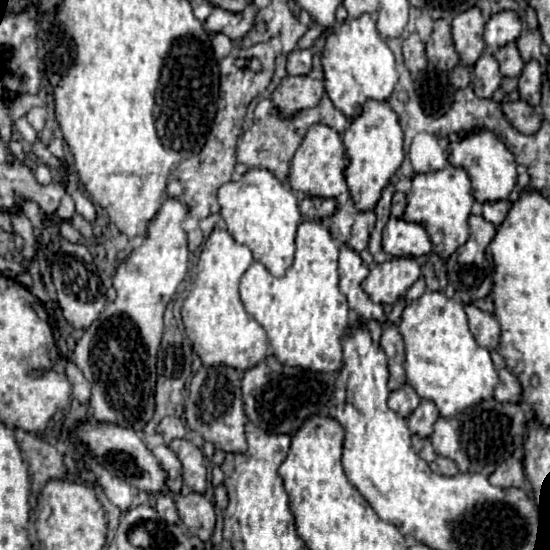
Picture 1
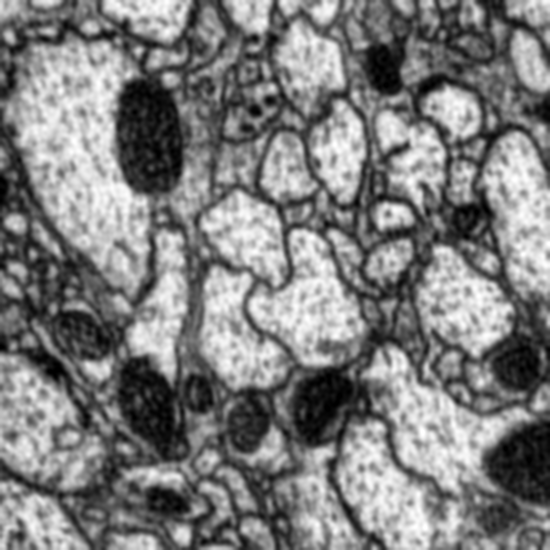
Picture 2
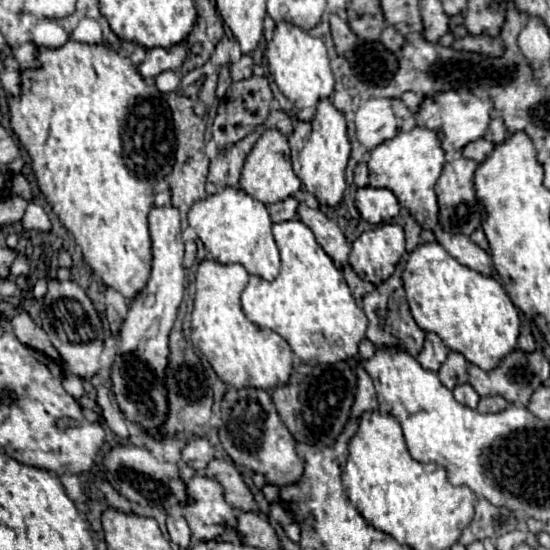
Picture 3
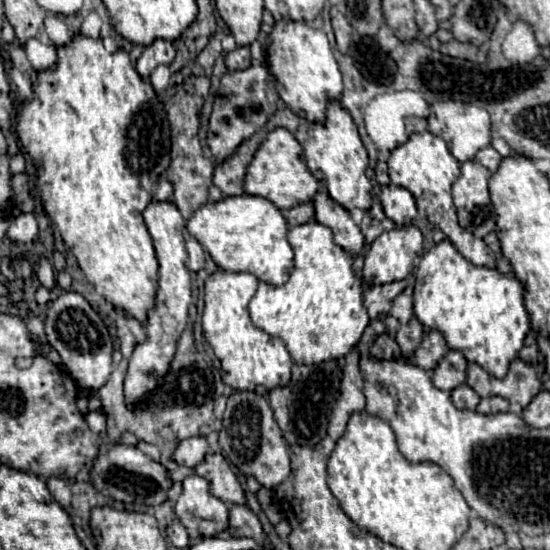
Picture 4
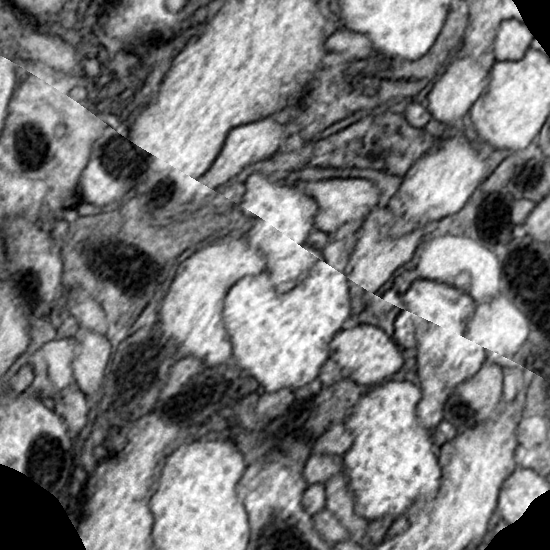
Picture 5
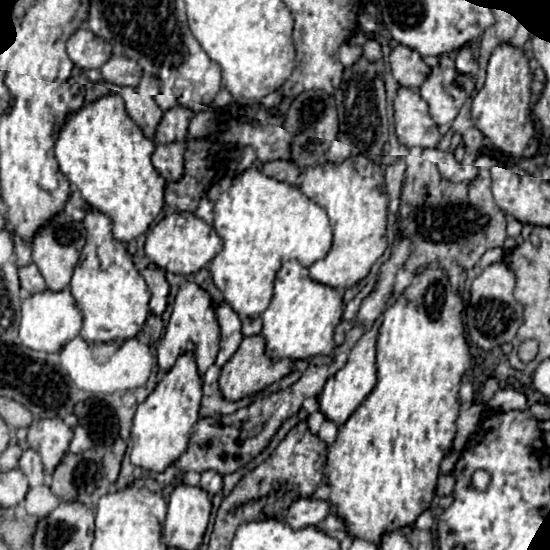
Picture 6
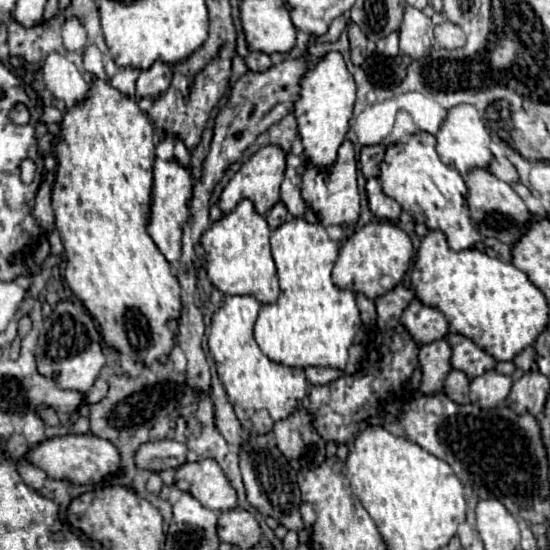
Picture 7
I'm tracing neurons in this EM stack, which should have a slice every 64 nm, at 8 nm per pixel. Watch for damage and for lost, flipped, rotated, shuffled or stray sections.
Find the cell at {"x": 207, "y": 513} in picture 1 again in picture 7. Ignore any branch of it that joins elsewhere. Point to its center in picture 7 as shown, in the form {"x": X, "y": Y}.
{"x": 238, "y": 527}

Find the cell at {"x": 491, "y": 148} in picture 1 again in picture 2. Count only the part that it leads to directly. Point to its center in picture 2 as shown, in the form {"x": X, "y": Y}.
{"x": 458, "y": 111}

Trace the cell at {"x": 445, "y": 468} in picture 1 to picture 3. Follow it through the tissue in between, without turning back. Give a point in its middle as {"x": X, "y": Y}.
{"x": 488, "y": 405}

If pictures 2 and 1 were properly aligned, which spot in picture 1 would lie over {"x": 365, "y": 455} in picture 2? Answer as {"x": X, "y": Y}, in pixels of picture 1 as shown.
{"x": 317, "y": 463}

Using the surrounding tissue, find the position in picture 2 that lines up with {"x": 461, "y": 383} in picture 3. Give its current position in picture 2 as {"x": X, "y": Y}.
{"x": 456, "y": 375}

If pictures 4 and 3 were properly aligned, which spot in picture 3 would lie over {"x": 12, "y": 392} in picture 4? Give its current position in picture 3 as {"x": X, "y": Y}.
{"x": 6, "y": 382}

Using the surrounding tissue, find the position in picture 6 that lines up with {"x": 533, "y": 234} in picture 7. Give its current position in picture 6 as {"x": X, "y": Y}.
{"x": 36, "y": 204}

